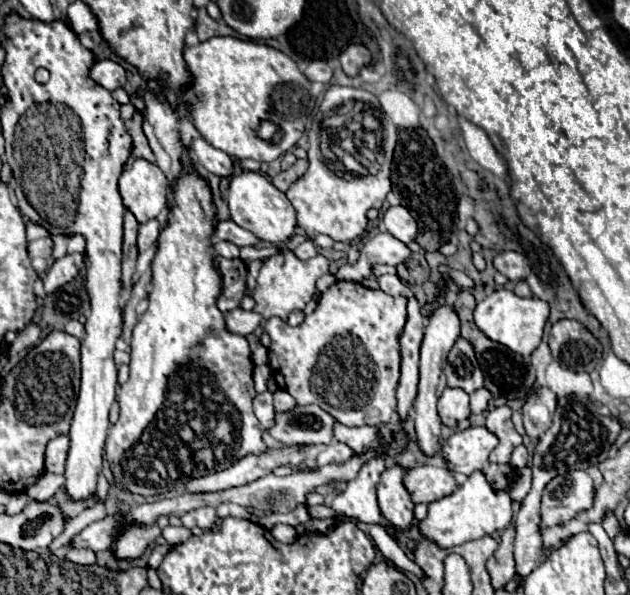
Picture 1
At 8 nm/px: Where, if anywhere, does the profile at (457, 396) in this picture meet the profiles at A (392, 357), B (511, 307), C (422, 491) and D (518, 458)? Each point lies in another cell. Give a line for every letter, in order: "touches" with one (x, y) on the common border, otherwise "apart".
A: apart
B: apart
C: apart
D: apart

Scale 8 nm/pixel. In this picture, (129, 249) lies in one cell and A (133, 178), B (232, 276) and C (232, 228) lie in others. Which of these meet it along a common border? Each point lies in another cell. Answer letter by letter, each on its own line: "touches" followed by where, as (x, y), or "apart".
A: touches (134, 215)
B: apart
C: apart

